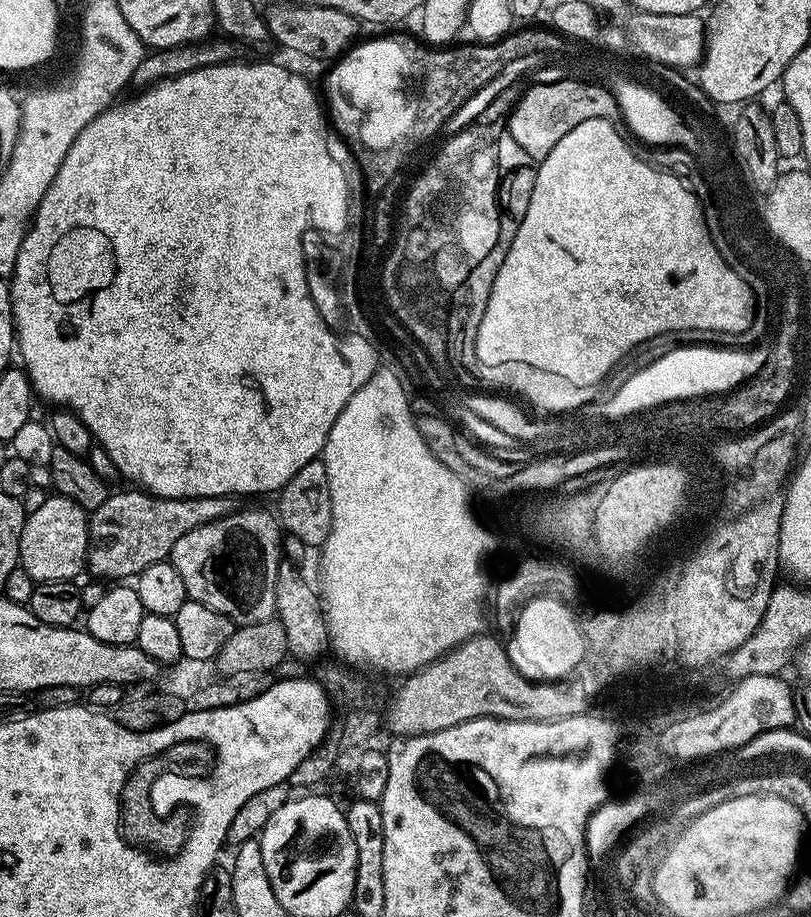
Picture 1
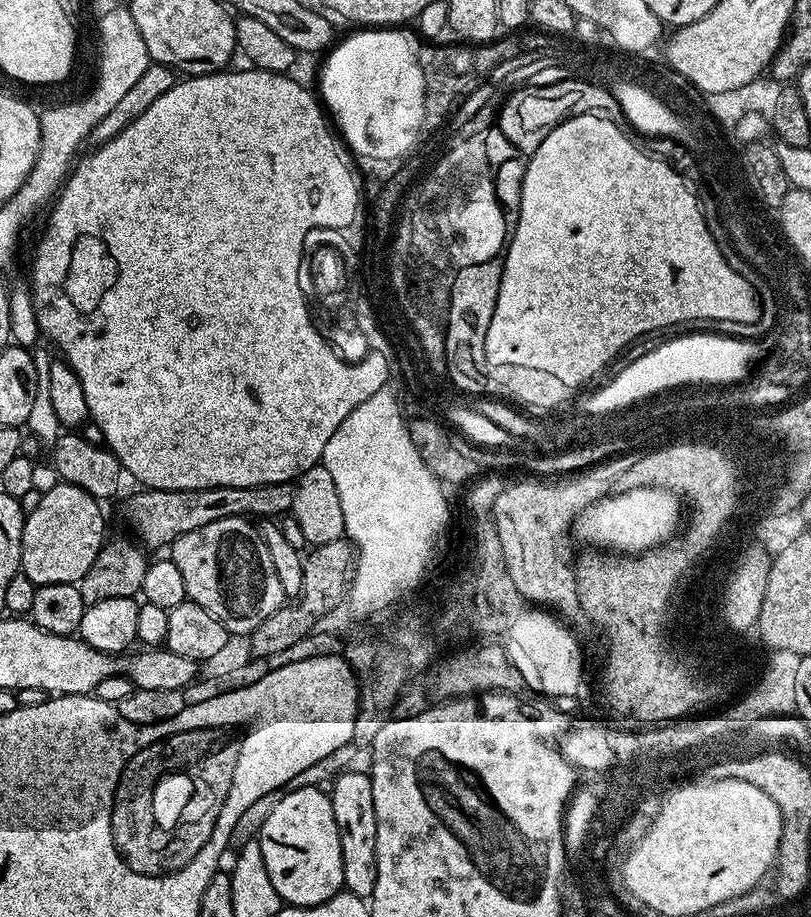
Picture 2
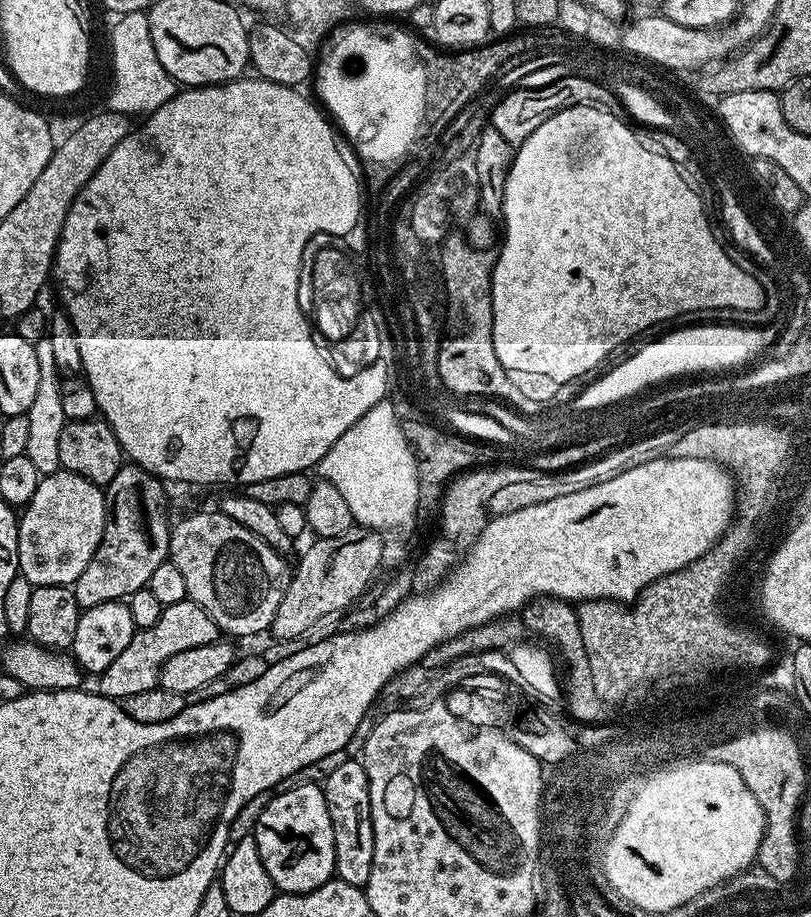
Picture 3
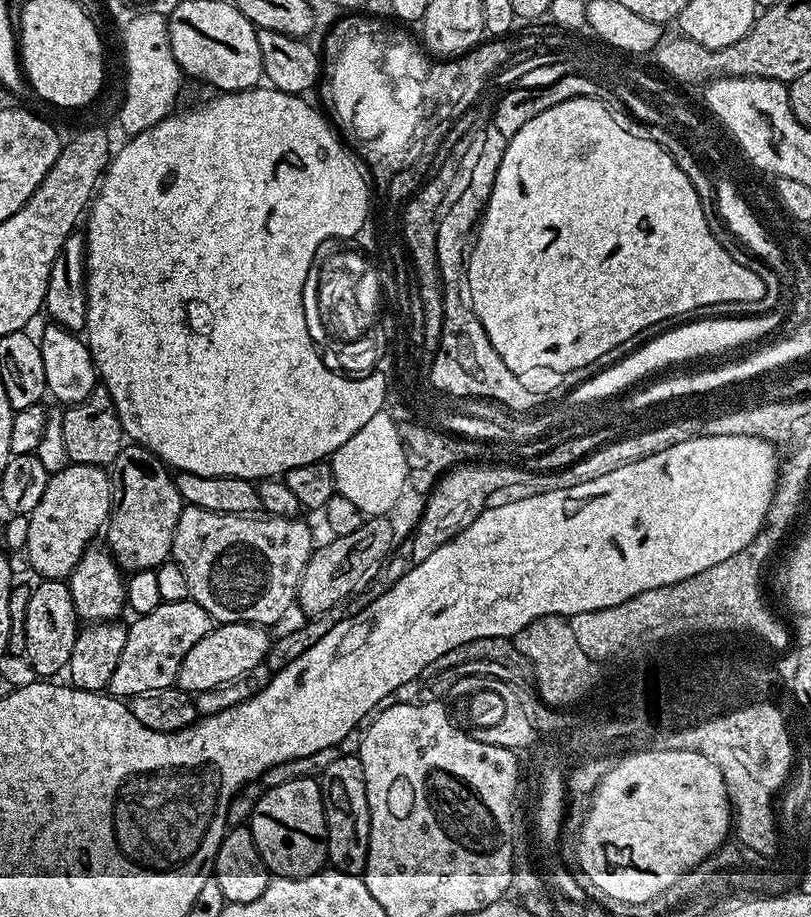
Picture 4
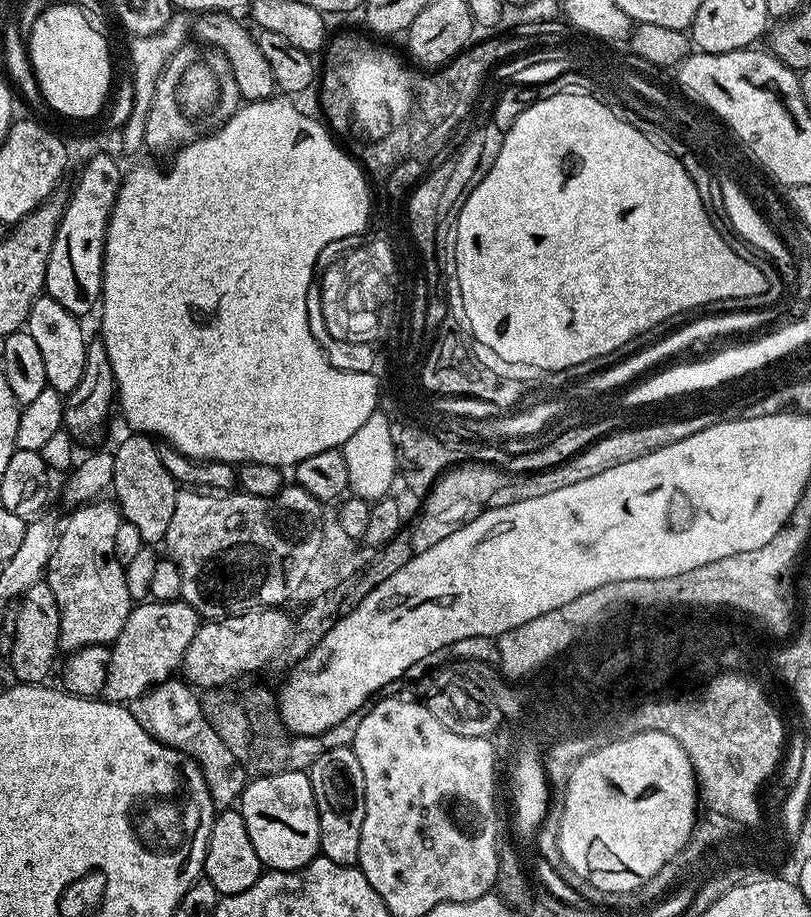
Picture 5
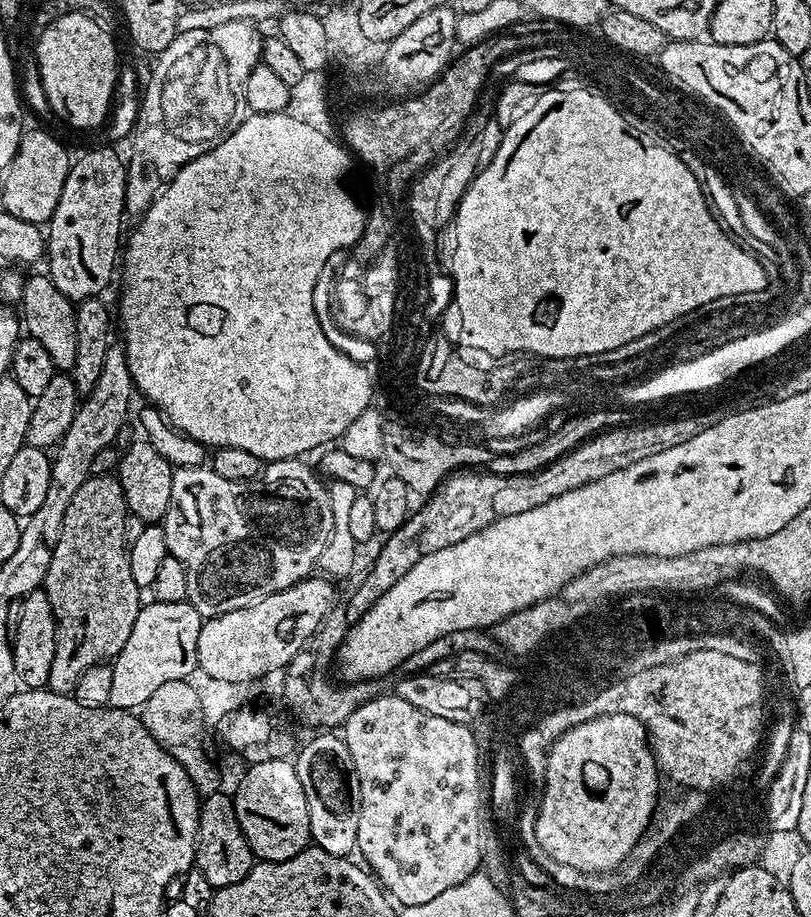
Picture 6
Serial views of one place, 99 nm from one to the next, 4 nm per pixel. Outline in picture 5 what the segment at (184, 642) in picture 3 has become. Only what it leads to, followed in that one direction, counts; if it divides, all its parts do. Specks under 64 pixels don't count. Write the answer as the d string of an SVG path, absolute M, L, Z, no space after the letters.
M180 600L137 603L130 618L126 618L126 626L122 626L122 634L111 645L112 661L103 699L111 704L127 705L149 688L175 677L181 671L186 650L201 623L196 611Z

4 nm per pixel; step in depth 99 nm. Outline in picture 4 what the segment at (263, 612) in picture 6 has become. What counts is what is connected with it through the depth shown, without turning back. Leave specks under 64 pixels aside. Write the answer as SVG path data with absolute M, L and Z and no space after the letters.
M217 623L186 654L176 675L175 687L189 694L214 690L232 681L239 681L243 672L252 672L268 659L269 629L255 624Z

